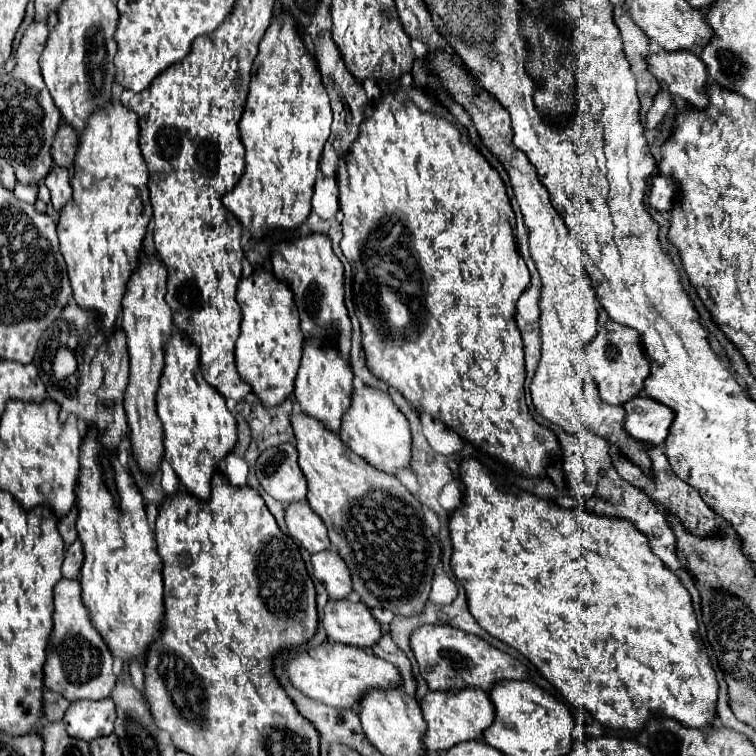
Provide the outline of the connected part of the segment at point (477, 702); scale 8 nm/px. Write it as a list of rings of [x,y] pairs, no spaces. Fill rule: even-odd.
[[[449,690],[449,692],[429,692],[421,702],[423,718],[427,722],[425,746],[431,752],[447,752],[459,742],[481,740],[485,728],[495,720],[495,708],[489,700],[489,694],[483,690]]]

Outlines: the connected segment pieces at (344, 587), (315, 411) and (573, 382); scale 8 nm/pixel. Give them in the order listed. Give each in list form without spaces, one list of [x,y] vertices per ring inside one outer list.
[[[335,548],[313,554],[311,562],[313,562],[315,578],[325,584],[331,600],[343,600],[353,592],[349,568]]]
[[[305,342],[301,368],[295,378],[295,400],[299,402],[301,412],[311,418],[317,418],[327,430],[339,434],[343,416],[351,406],[351,394],[353,372],[351,366],[339,354],[339,350],[335,350],[335,346],[311,346],[311,342]]]
[[[531,254],[537,272],[541,276],[541,298],[539,298],[539,332],[541,332],[541,358],[531,382],[533,404],[539,414],[543,414],[549,422],[559,424],[567,432],[575,432],[573,426],[581,426],[593,430],[595,434],[607,438],[615,444],[627,458],[635,460],[647,474],[651,468],[651,460],[639,440],[633,440],[623,430],[625,410],[623,406],[605,404],[599,396],[597,382],[587,372],[587,364],[583,362],[587,354],[587,344],[597,334],[597,310],[599,300],[587,278],[583,266],[575,266],[571,258],[567,258],[567,266],[551,266],[551,258],[547,254]]]

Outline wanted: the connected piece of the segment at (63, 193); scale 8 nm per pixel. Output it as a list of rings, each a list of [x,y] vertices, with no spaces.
[[[55,166],[51,174],[45,178],[45,186],[51,190],[51,204],[59,212],[73,198],[73,188],[69,182],[69,172],[65,168]]]

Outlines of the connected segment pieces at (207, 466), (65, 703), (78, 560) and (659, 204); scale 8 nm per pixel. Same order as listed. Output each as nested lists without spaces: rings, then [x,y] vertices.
[[[177,330],[165,344],[165,370],[157,392],[157,414],[165,430],[165,460],[173,466],[191,496],[209,500],[211,480],[219,472],[219,462],[237,444],[237,420],[227,410],[225,398],[205,382],[199,368],[199,350]]]
[[[43,688],[43,712],[49,722],[59,722],[65,716],[69,706],[71,706],[71,702],[67,698]]]
[[[75,540],[67,552],[65,552],[65,562],[63,562],[63,576],[77,580],[81,574],[81,566],[83,566],[83,546],[79,540]]]
[[[661,174],[653,176],[651,192],[649,192],[649,206],[659,212],[669,212],[675,204],[675,184],[671,178],[665,178]]]

